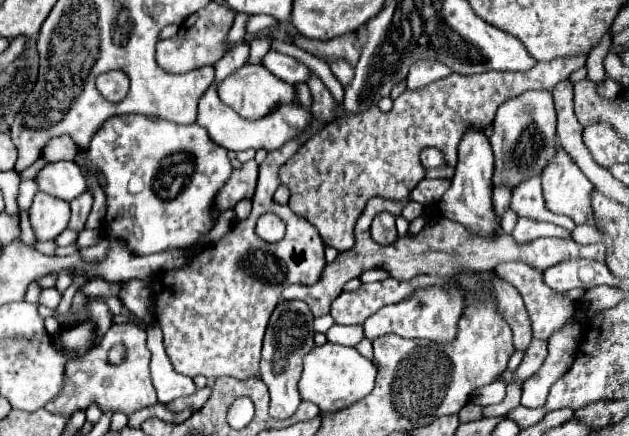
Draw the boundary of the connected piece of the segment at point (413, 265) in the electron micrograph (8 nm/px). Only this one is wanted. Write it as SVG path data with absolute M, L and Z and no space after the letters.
M409 198L402 201L369 200L369 204L365 206L363 214L359 216L359 220L355 224L355 246L347 252L339 252L331 264L325 264L321 278L313 286L297 286L297 284L287 286L283 290L283 298L285 300L305 300L311 306L313 316L323 316L323 314L329 314L331 302L339 296L343 284L351 278L357 278L361 272L365 272L369 268L383 268L395 280L411 280L413 276L417 276L417 272L441 272L441 276L453 276L453 274L457 274L461 270L469 270L469 268L485 272L485 270L493 270L497 264L509 262L509 260L523 260L541 270L545 270L561 260L573 260L573 258L589 258L589 260L601 260L601 262L605 260L603 244L577 244L575 240L561 240L561 238L537 238L529 244L517 244L507 234L497 236L493 240L485 240L481 236L469 234L461 224L451 222L443 216L435 216L429 220L423 230L414 238L406 235L398 238L393 245L381 245L373 242L373 238L369 234L371 220L382 211L390 212L395 216L400 215L409 200Z

